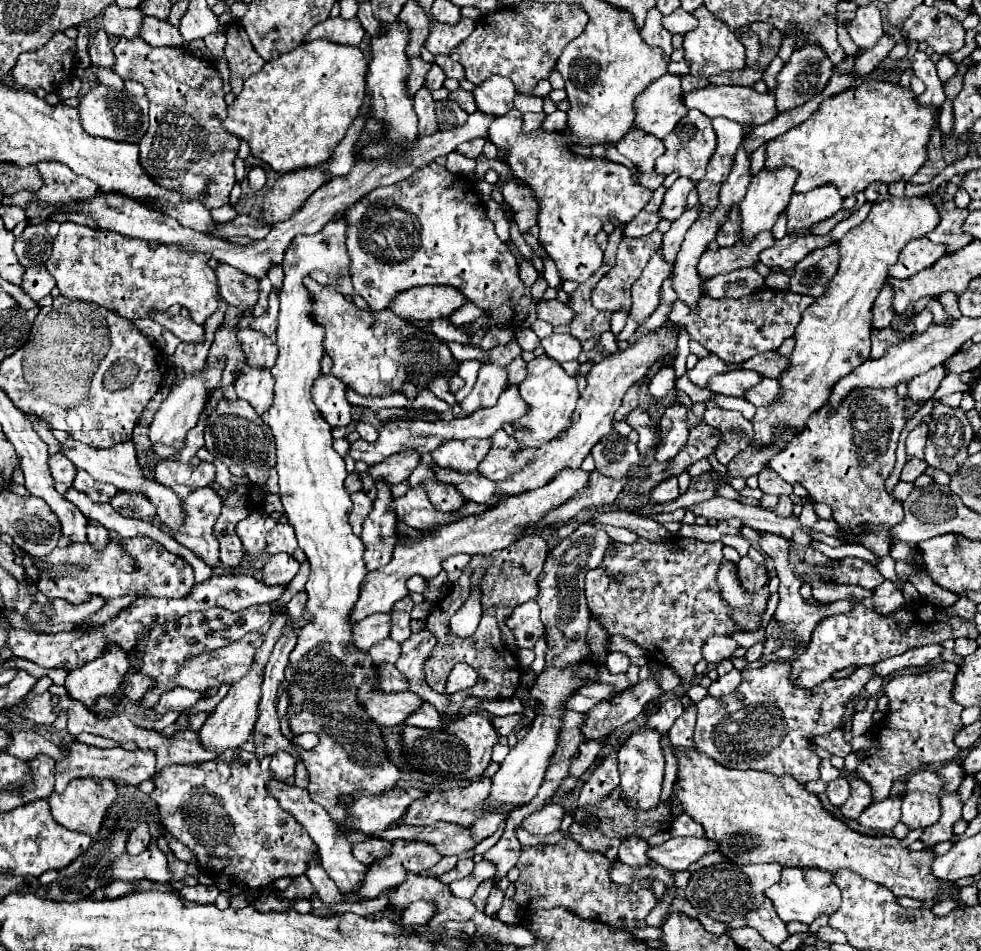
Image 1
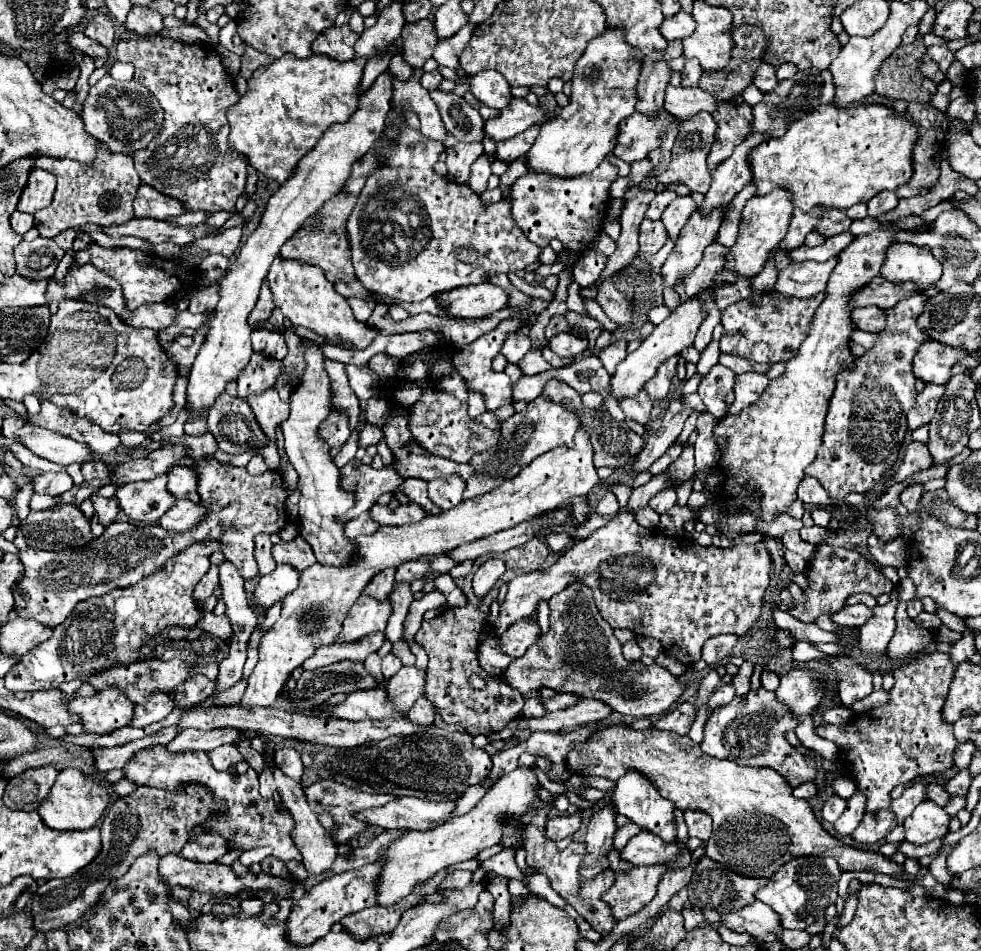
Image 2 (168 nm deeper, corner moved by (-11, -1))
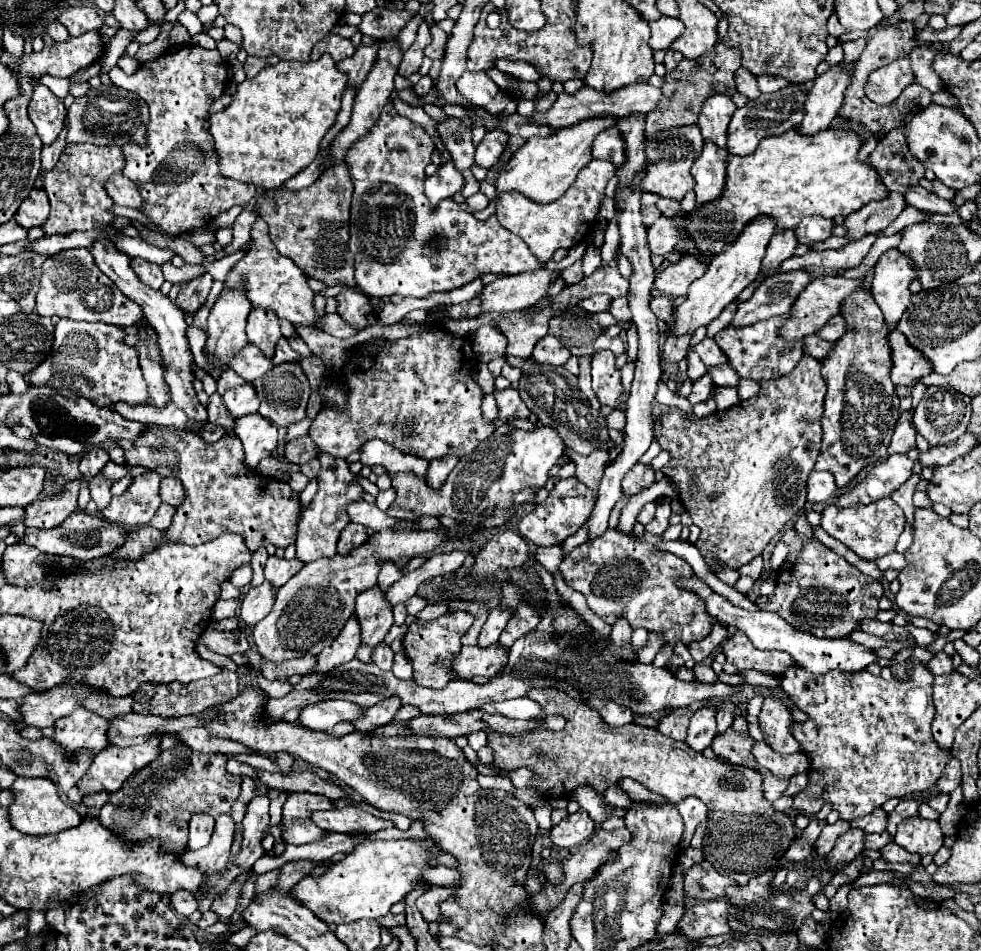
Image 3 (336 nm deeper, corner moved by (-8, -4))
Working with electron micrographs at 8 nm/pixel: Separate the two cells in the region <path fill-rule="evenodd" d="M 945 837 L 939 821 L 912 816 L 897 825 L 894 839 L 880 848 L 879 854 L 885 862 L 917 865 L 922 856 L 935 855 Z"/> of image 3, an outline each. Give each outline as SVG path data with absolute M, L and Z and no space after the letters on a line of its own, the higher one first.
M912 816L897 825L896 834L892 841L910 855L919 857L926 854L935 855L943 844L944 836L939 821L926 820Z
M892 840L890 843L887 843L883 848L879 849L879 854L881 854L881 859L885 860L885 862L892 863L909 863L913 865L917 865L921 860L921 857L918 855L910 855L910 852L903 850L901 847L897 847Z

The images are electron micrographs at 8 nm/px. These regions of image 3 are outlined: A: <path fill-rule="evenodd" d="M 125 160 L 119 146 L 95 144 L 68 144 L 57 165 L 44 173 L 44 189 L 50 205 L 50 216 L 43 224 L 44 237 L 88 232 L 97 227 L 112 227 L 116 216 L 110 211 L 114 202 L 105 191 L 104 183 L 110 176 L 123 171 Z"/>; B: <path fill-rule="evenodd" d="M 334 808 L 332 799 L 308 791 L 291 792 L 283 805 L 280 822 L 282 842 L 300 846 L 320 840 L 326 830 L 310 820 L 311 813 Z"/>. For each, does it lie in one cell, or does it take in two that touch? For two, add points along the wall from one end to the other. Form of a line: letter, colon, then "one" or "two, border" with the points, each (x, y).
A: one
B: one

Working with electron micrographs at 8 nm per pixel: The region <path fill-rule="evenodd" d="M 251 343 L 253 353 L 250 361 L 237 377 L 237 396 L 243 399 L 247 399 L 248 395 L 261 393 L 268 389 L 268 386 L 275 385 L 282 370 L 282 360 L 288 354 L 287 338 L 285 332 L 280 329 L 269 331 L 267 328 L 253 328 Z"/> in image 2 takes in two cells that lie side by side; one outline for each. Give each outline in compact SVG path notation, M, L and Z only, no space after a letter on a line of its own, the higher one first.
M253 328L251 343L253 350L262 351L280 360L284 360L288 354L287 338L285 332L280 329L269 331L267 328Z
M253 350L248 365L237 377L237 396L247 399L248 395L261 393L275 385L281 370L282 360Z

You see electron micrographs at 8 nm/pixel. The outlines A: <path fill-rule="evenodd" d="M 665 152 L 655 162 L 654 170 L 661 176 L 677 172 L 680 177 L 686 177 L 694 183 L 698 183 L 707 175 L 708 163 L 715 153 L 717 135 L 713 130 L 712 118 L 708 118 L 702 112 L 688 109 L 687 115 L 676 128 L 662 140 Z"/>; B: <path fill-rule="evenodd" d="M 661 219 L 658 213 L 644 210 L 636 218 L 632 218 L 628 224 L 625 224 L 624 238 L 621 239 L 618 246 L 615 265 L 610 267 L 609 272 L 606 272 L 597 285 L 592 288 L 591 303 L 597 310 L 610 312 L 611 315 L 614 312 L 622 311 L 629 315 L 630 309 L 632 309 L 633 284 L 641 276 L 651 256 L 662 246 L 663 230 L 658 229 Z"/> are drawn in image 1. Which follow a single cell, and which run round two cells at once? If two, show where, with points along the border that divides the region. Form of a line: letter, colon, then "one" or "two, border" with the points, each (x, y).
A: one
B: two, border (657, 229), (641, 237), (624, 237)

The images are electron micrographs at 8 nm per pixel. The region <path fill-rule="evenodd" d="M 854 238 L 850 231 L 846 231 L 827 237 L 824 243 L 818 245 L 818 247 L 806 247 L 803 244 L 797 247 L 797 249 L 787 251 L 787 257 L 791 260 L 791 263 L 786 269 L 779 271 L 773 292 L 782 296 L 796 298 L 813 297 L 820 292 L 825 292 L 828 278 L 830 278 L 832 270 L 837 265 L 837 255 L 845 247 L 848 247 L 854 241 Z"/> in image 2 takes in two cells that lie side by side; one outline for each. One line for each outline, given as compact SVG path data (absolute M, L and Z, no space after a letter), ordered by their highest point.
M850 231L827 237L824 243L818 247L806 247L800 245L797 249L787 251L787 257L791 262L814 260L816 262L829 261L831 257L837 257L845 247L854 241L854 235Z
M837 257L829 261L791 262L779 271L773 292L786 297L807 298L825 292L828 278L837 265Z

